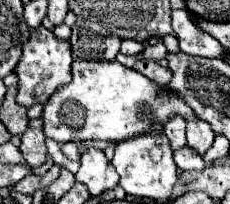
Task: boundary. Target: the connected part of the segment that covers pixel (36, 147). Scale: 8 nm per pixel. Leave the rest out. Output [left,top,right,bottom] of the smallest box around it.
[19,118,47,166]

